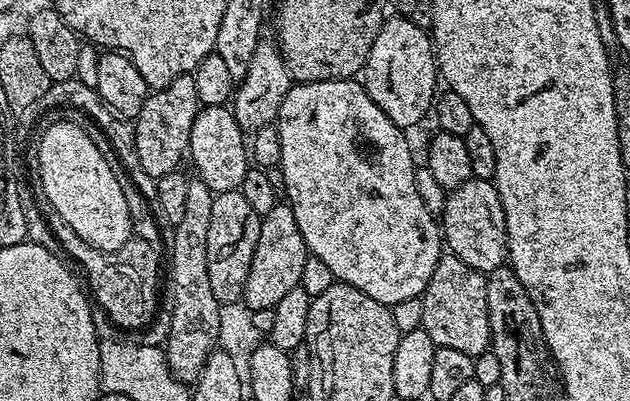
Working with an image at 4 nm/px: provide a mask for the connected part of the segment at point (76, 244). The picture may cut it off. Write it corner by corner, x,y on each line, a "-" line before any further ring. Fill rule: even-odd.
64,105
61,109
61,117
62,120
72,121
77,127
81,127
85,131
85,135
89,135
89,139
93,139
93,143
97,143
97,147
113,167
113,175
117,175
117,183
121,183
121,191
125,191
125,203
129,203
129,215
134,236
140,237
143,241
132,239
125,243
125,247
121,247
117,251
101,251
97,247
85,243
81,239
81,235
77,235
77,231
73,231
73,227
69,227
69,223
65,223
65,219
62,219
61,215
57,215
53,203
49,203
49,195
45,195
45,187
41,183
39,174
35,171
31,171
31,174
25,177
26,184
27,181
31,184
30,200
37,207
37,211
41,211
45,223
53,231
53,235
57,235
57,243
61,243
64,254
68,258
71,256
83,268
82,276
85,278
86,288
89,290
94,304
100,305
107,312
107,318
114,325
128,331
138,331
152,324
157,312
155,300
159,297
159,253
155,249
161,248
162,245
164,248
165,237
164,234
163,237
159,234
160,222
157,220
156,210
153,208
152,202
147,201
141,195
141,191
134,185
133,179
123,169
117,154
111,150
109,139
105,139
105,131
101,131
101,127
97,127
97,123
88,113
74,109
71,105

